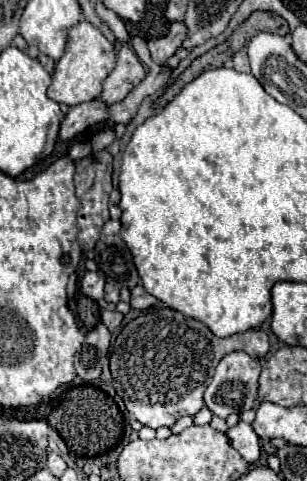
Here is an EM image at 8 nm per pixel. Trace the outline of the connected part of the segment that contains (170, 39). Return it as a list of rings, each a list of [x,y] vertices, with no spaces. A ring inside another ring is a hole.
[[[173,23],[169,27],[169,33],[165,37],[157,37],[157,39],[151,39],[147,43],[149,47],[149,53],[151,53],[151,59],[157,61],[159,65],[165,65],[169,57],[173,57],[173,53],[181,47],[183,39],[185,39],[185,25],[183,23]]]

